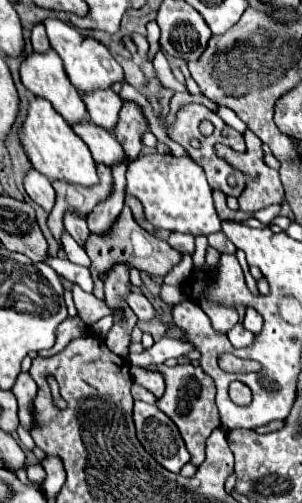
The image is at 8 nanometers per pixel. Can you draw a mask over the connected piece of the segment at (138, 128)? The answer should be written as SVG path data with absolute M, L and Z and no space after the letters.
M124 100L124 106L120 110L120 122L114 134L116 134L116 140L122 144L130 162L138 158L142 150L142 134L146 130L148 130L148 120L144 118L142 108L136 102Z

